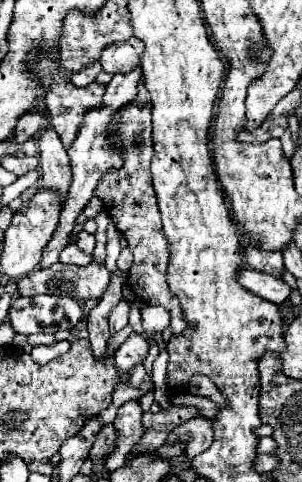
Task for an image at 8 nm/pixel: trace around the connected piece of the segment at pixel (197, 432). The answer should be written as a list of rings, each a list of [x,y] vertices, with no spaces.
[[[194,417],[190,421],[186,421],[184,425],[176,427],[170,437],[168,437],[168,443],[176,443],[180,435],[184,433],[190,433],[192,439],[186,443],[186,455],[188,459],[192,459],[194,455],[200,455],[202,451],[206,451],[210,445],[212,445],[212,437],[214,437],[214,429],[212,429],[212,423],[206,421],[204,417]]]

